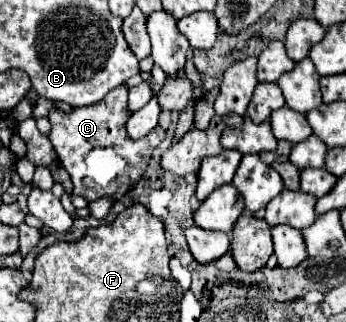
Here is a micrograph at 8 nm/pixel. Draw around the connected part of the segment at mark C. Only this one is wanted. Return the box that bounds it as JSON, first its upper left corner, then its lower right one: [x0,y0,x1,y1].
[49,86,165,202]

